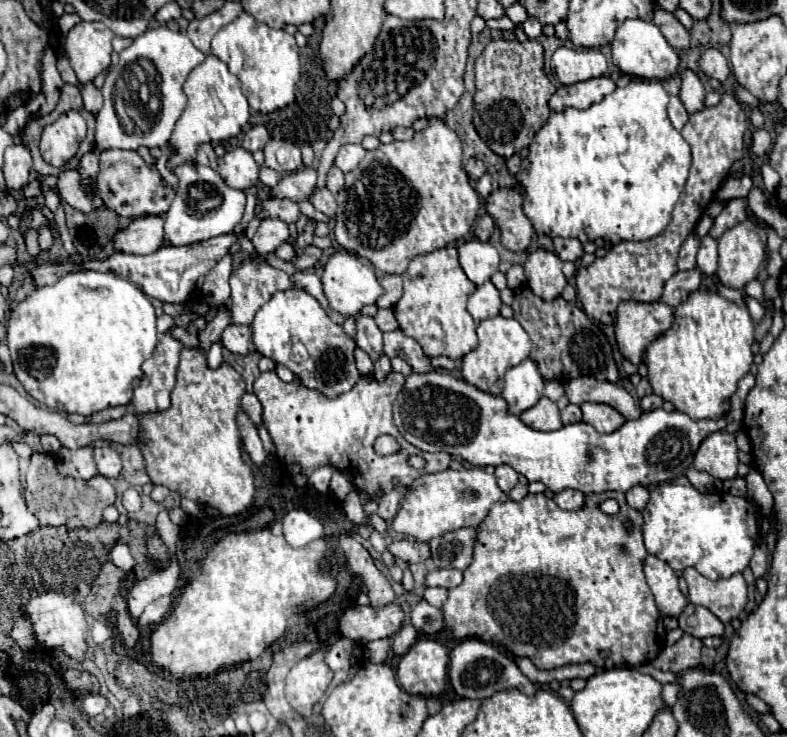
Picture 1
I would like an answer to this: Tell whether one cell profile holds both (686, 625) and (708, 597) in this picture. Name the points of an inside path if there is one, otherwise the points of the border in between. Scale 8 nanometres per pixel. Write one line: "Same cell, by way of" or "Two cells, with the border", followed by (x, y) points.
Two cells, with the border (689, 602), (693, 603), (695, 606), (706, 607), (706, 609), (709, 609), (724, 624)

